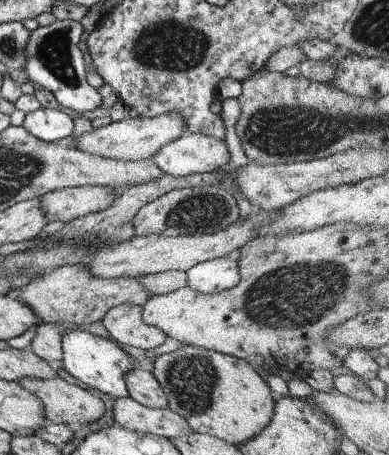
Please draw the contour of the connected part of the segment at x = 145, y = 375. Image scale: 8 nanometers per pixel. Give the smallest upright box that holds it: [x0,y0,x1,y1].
[124,368,167,408]

